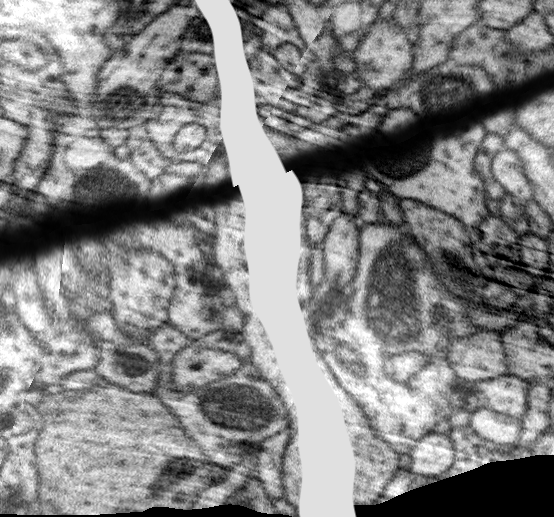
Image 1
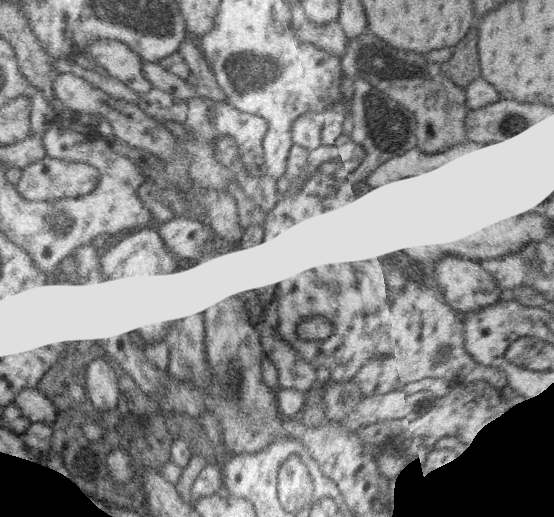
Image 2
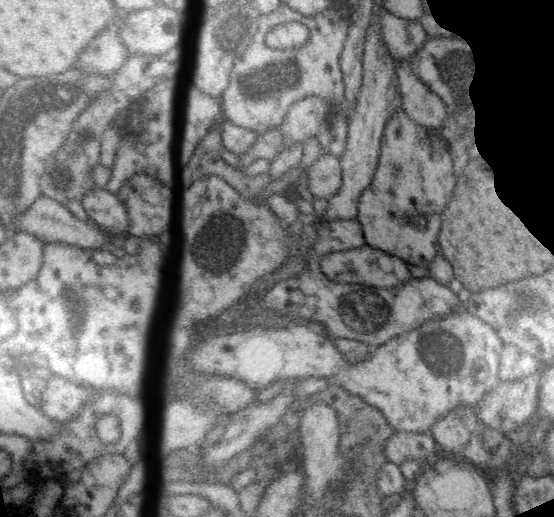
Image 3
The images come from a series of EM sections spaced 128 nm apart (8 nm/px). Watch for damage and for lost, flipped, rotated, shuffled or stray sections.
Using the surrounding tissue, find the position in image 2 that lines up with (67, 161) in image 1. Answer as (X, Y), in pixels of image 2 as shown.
(250, 443)

